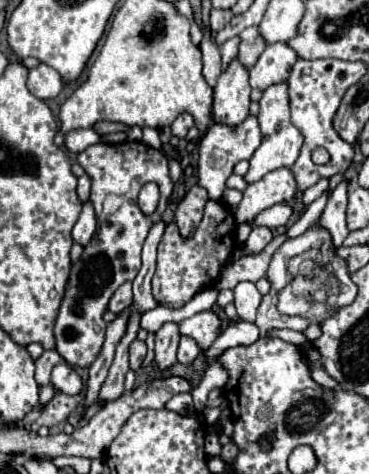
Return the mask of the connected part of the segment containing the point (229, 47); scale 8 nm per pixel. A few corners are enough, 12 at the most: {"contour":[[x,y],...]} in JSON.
{"contour":[[229,39],[219,47],[221,69],[237,57],[239,39]]}

